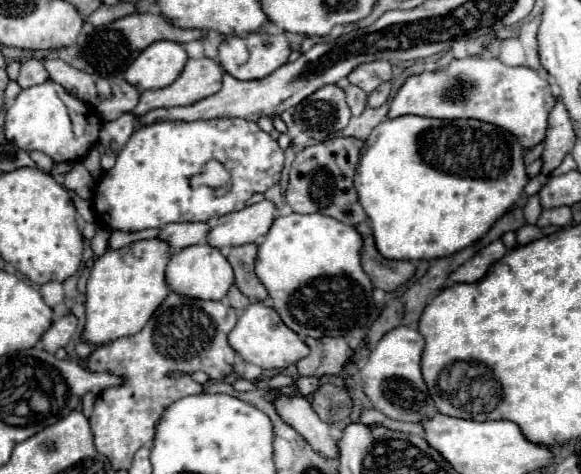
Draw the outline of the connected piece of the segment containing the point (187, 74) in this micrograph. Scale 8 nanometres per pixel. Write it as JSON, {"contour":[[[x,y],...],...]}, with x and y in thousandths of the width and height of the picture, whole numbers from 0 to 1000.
{"contour":[[[361,122],[324,127],[313,156],[286,186],[248,190],[241,215],[231,228],[234,241],[248,241],[262,228],[293,228],[293,224],[324,224],[348,207],[372,198],[382,181],[382,143]]]}

